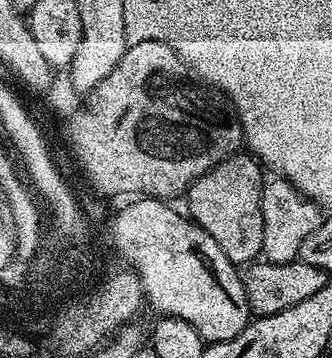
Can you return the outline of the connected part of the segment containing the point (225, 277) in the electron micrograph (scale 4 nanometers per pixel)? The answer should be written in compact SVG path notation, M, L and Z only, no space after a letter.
M137 198L113 220L113 244L122 256L124 263L141 276L142 290L151 306L161 316L174 316L191 326L206 342L216 342L235 338L251 319L245 287L241 281L242 273L238 265L232 264L219 250L219 242L211 238L198 224L194 224L188 215L176 212L166 201L160 198Z

